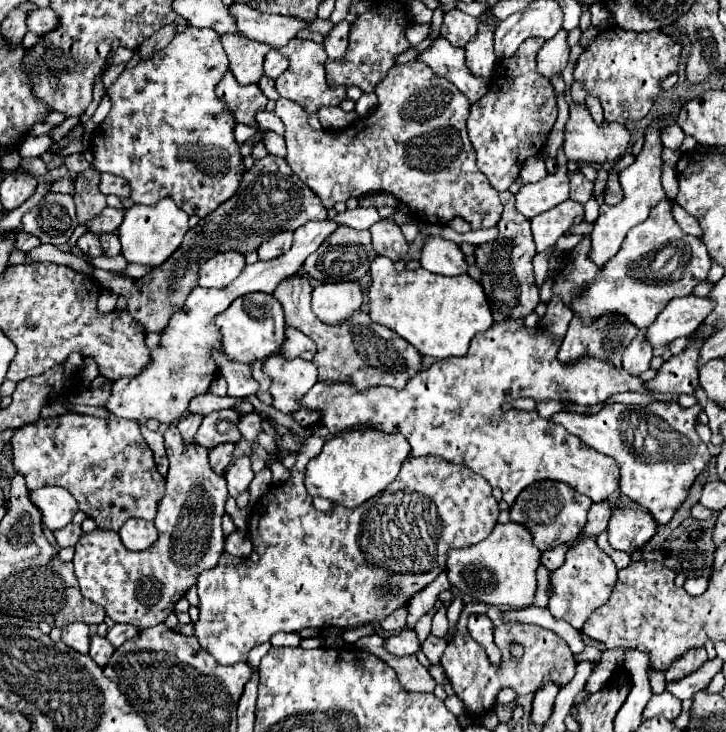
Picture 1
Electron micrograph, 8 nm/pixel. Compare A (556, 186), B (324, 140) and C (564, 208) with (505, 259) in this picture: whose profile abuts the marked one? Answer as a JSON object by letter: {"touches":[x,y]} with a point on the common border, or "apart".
{"A":{"touches":[518,210]},"B":{"touches":[502,207]},"C":{"touches":[531,236]}}

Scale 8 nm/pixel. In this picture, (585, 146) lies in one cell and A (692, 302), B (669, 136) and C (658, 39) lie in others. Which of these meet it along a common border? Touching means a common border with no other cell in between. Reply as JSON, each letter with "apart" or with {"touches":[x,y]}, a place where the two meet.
{"A":"apart","B":"apart","C":{"touches":[615,122]}}

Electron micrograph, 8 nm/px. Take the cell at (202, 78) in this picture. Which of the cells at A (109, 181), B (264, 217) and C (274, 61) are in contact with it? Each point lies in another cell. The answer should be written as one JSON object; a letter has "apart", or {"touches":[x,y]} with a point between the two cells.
{"A":{"touches":[120,177]},"B":{"touches":[226,199]},"C":"apart"}

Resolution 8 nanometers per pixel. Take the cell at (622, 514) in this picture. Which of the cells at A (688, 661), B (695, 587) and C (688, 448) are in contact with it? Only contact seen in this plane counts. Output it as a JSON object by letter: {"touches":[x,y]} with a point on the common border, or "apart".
{"A":"apart","B":"apart","C":{"touches":[649,512]}}

